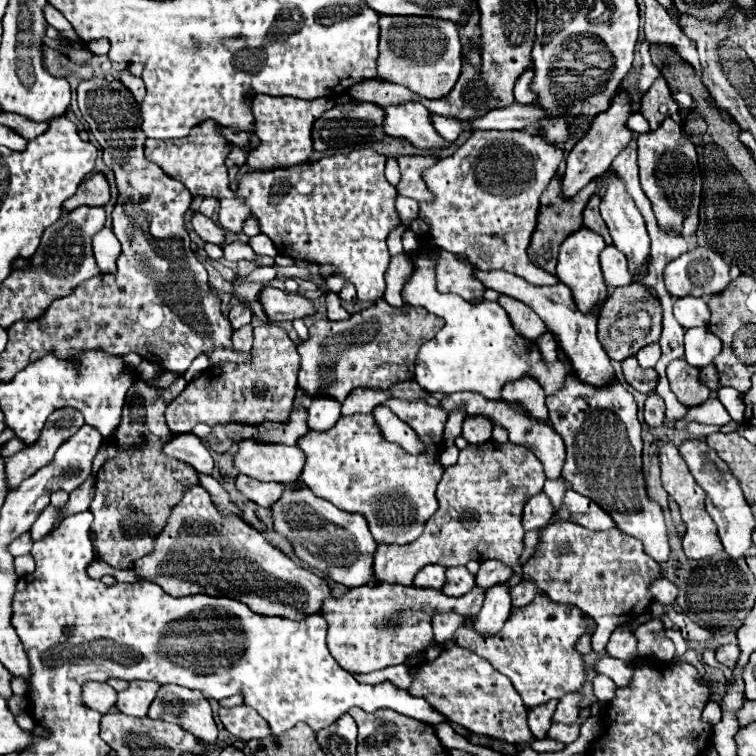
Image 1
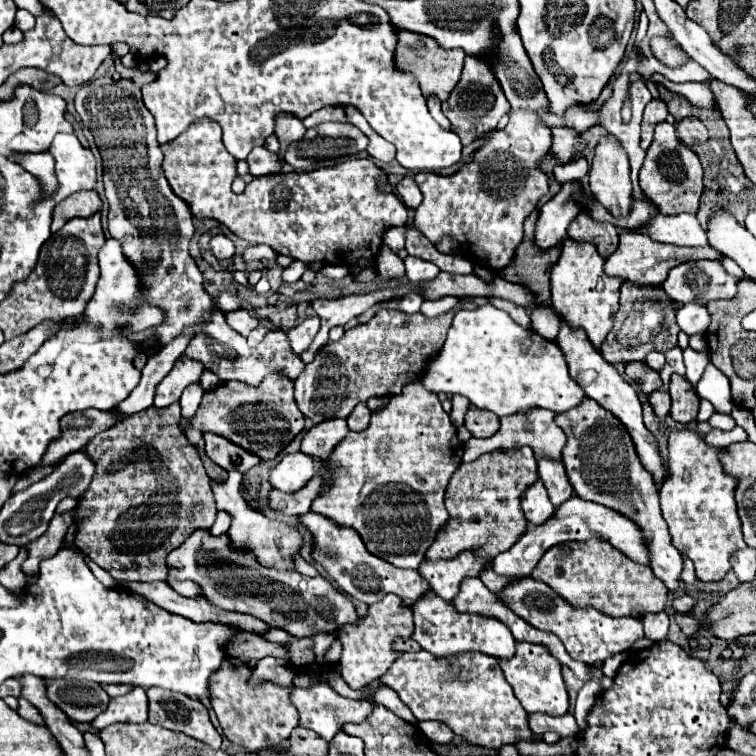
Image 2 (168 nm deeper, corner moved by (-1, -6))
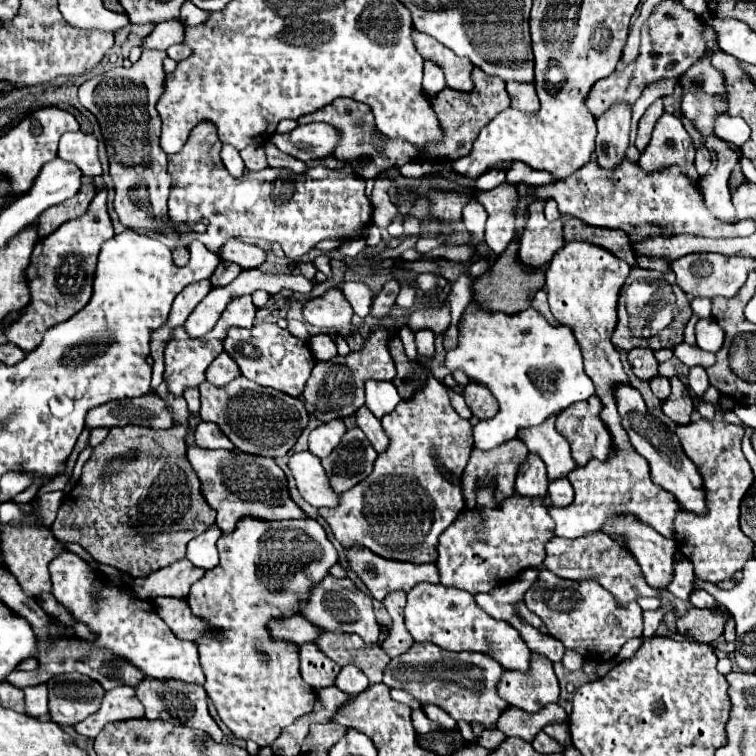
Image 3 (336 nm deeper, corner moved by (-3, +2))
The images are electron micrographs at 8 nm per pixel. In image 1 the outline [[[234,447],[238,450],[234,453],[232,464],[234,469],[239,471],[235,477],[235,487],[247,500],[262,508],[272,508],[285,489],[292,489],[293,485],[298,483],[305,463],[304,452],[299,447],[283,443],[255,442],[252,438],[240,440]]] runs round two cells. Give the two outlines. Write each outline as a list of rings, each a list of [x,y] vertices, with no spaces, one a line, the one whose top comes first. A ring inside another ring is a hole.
[[[252,438],[242,439],[234,444],[238,450],[234,453],[232,464],[239,474],[247,475],[251,479],[263,482],[275,482],[294,485],[298,483],[304,468],[304,452],[296,446],[284,445],[283,443],[255,442]]]
[[[238,474],[235,477],[237,492],[262,508],[272,508],[273,504],[280,499],[285,489],[292,489],[291,484],[275,482],[263,482],[251,479],[247,475]]]

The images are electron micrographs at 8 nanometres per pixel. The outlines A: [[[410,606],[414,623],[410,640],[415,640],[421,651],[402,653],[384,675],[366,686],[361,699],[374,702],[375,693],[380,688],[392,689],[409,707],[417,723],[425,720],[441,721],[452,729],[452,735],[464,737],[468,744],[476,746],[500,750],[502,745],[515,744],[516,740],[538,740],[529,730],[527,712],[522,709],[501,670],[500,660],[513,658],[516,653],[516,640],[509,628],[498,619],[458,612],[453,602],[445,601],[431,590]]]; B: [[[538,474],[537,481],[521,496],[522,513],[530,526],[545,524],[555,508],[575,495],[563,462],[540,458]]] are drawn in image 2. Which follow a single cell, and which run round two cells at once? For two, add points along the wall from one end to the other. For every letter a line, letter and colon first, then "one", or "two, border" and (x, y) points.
A: two, border (421, 650), (427, 650), (435, 656), (475, 651), (488, 654), (499, 660)
B: two, border (540, 477), (547, 493), (554, 508)

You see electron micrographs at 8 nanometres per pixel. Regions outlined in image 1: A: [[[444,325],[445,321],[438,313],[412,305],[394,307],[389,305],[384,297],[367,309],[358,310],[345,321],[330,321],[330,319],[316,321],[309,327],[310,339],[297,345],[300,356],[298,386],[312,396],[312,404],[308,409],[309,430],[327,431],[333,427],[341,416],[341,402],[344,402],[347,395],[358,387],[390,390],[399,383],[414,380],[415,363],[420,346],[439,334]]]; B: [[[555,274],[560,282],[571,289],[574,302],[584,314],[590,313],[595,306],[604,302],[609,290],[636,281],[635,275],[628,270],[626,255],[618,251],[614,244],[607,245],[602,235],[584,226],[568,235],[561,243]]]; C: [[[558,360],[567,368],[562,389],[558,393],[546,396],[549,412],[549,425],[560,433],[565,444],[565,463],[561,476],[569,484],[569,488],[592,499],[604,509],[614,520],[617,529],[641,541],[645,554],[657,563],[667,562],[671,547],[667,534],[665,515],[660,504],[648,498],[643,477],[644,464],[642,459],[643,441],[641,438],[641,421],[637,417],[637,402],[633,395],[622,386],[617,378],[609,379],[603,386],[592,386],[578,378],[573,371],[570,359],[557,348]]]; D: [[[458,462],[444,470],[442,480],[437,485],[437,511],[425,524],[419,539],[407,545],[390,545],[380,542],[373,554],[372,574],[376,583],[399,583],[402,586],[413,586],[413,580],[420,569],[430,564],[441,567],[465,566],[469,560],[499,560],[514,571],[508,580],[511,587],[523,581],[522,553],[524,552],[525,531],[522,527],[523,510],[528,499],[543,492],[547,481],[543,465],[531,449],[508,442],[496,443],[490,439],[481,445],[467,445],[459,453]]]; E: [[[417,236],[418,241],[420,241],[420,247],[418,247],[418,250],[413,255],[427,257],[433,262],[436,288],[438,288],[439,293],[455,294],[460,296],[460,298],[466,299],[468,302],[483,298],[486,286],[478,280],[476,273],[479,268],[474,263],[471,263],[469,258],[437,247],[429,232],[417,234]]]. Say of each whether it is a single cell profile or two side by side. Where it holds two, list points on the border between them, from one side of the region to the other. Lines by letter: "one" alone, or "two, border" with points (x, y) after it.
A: two, border (312, 397), (315, 394), (327, 394), (340, 402)
B: two, border (607, 245), (599, 253), (598, 261), (603, 280), (609, 289)
C: one
D: one
E: one

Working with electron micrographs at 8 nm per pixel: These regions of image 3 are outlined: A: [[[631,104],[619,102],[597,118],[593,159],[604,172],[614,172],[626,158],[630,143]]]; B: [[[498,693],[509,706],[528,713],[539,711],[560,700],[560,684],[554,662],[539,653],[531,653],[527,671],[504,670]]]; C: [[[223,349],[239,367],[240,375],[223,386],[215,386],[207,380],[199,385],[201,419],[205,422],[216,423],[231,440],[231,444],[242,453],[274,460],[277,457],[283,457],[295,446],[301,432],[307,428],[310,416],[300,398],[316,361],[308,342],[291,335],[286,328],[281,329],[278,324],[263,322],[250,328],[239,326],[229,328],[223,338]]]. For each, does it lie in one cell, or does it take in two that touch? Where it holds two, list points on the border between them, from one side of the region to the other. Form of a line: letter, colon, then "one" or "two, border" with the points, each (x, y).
A: one
B: one
C: two, border (240, 374), (242, 373), (263, 386), (272, 387), (299, 397)

